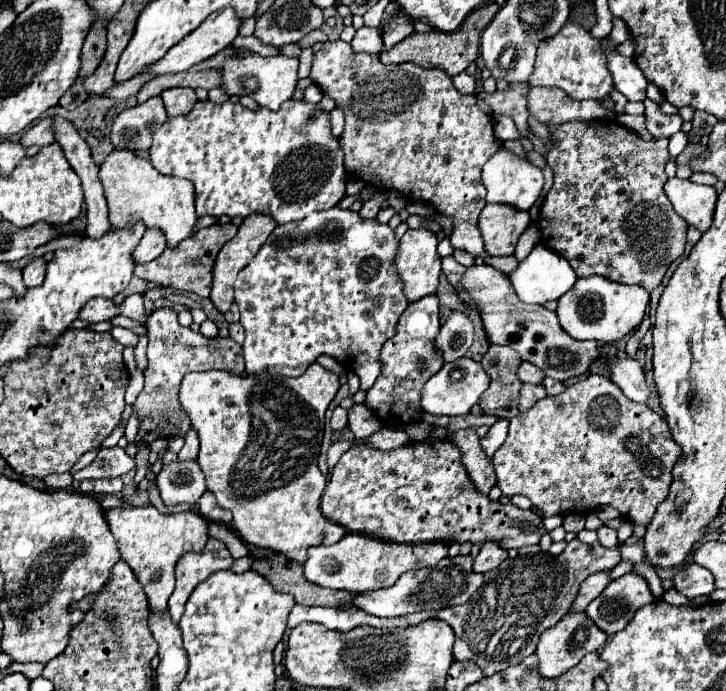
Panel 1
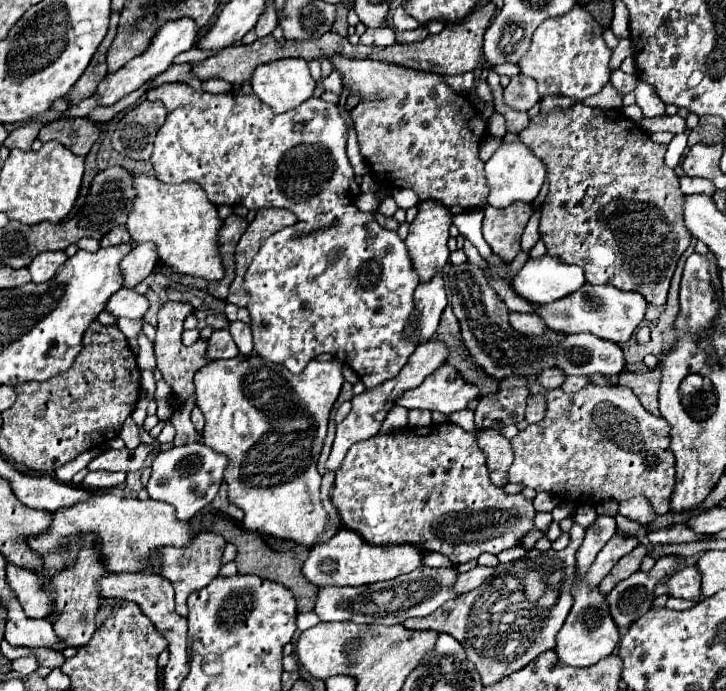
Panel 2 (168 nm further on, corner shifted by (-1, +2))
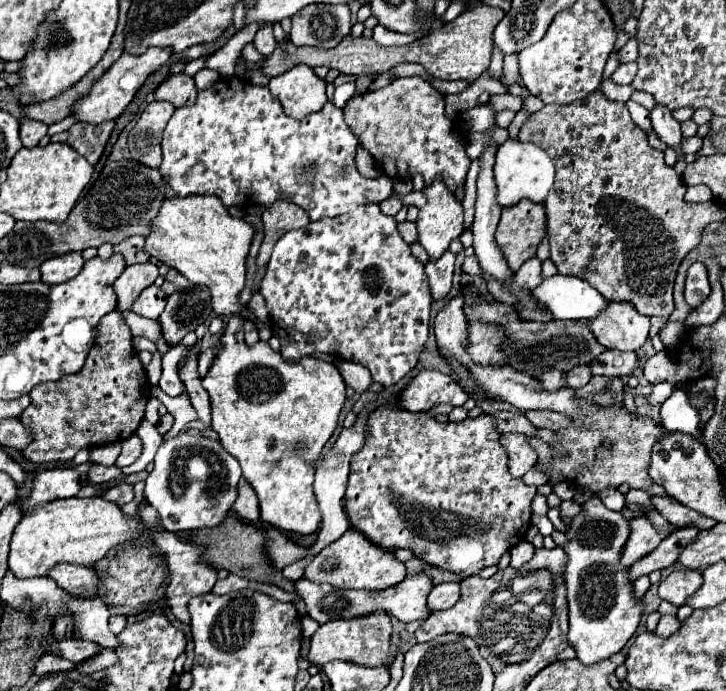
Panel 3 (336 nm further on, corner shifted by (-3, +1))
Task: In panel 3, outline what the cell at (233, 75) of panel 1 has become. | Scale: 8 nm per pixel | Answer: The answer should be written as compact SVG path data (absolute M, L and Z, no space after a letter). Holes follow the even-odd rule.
M297 65L277 77L271 77L267 89L275 99L279 99L285 113L293 119L303 119L327 103L325 81L305 65Z

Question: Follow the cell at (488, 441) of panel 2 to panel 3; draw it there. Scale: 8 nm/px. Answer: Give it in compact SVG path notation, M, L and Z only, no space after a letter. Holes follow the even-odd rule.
M505 433L499 437L499 443L505 447L509 455L509 473L513 477L523 477L535 463L537 463L537 453L535 449L529 447L527 437L519 433Z

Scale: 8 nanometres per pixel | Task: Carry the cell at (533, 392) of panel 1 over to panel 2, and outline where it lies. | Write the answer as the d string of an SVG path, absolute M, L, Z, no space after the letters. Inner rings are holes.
M531 396L527 398L527 422L541 422L545 416L545 402L541 396Z

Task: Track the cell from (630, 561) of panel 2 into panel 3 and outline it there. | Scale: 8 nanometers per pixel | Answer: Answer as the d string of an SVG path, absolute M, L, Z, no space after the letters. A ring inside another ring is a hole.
M695 527L673 531L669 537L665 537L659 543L659 547L655 547L651 553L647 553L645 557L641 557L639 561L635 561L629 567L629 581L639 579L641 575L649 575L655 569L663 569L663 567L673 565L677 561L679 553L693 541L697 531L699 529L695 529Z

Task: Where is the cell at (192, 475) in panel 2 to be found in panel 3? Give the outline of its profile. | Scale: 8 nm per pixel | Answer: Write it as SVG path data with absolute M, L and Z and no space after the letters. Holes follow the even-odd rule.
M181 433L165 441L157 455L155 467L145 481L145 501L159 511L161 523L167 531L187 531L219 525L229 513L237 497L237 483L241 467L219 441L199 435Z

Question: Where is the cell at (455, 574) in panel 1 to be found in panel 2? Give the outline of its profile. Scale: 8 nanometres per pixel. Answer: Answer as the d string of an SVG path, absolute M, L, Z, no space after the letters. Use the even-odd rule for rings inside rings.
M419 566L417 570L403 574L391 582L379 582L371 586L323 586L317 590L315 614L321 622L343 622L351 620L357 624L397 624L415 616L429 616L433 610L455 598L451 590L453 580L457 578L455 568L427 568Z

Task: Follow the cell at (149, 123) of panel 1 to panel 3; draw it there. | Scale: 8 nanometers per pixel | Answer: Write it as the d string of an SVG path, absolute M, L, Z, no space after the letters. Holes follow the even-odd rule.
M153 101L141 113L137 125L129 131L131 159L157 169L161 165L161 135L175 107L167 101Z

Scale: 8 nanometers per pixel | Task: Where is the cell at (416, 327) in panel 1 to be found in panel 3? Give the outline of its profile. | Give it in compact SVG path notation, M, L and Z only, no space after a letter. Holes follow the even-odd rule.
M445 251L445 255L441 255L437 261L429 261L425 265L431 297L435 301L447 297L453 279L453 265L455 265L455 255L451 251Z

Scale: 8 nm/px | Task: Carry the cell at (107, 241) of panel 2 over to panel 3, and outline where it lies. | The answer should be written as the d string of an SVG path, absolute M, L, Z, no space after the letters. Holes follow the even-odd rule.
M135 235L135 237L129 237L129 239L113 245L113 251L121 253L125 257L127 265L143 263L143 261L149 261L149 253L143 249L143 243L145 243L145 239Z

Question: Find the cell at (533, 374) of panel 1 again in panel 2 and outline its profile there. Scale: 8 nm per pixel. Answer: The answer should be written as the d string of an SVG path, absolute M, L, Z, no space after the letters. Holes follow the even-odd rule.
M551 368L551 370L545 370L541 376L539 376L539 382L545 386L545 388L559 388L563 382L565 382L565 372L561 368Z

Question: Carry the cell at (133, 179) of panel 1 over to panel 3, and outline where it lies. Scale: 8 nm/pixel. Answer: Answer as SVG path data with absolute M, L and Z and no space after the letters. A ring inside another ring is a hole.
M189 195L185 199L181 197L167 197L163 199L163 205L159 207L157 217L151 223L151 233L145 237L145 251L159 259L161 263L165 263L167 267L177 269L185 279L189 279L195 285L207 285L211 291L211 305L213 311L217 315L239 315L244 319L243 331L245 331L245 343L247 345L255 345L259 343L259 331L255 327L255 323L250 318L242 315L243 307L247 309L239 301L239 291L245 285L245 257L251 245L255 229L245 223L243 219L235 219L227 213L227 209L223 207L221 199L217 199L215 195Z

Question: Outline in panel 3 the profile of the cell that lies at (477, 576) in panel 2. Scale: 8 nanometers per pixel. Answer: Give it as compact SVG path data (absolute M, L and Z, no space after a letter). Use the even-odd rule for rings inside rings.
M441 583L435 585L433 591L429 593L427 605L431 611L449 609L459 601L459 597L461 597L461 583Z

